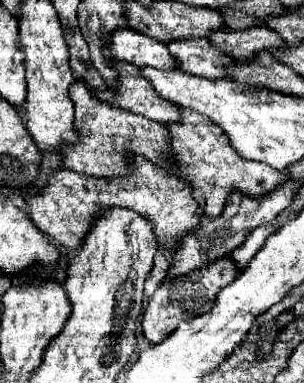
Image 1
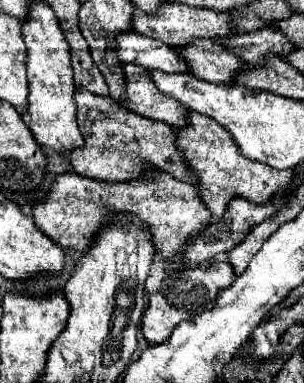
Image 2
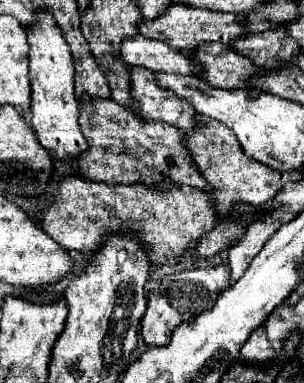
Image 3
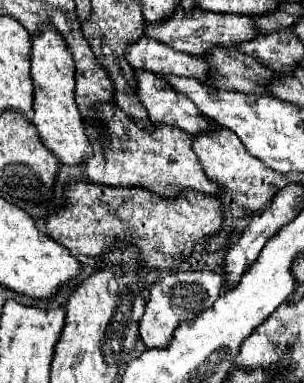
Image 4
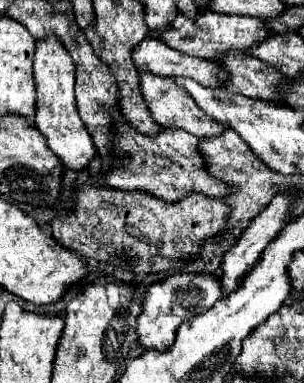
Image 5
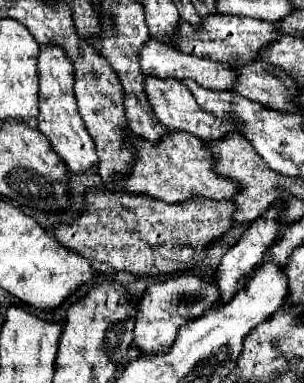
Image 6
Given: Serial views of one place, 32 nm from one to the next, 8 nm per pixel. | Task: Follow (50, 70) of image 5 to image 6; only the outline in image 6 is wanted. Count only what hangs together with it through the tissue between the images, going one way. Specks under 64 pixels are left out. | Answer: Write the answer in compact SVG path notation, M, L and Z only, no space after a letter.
M40 44L38 52L38 102L40 102L40 112L38 112L38 130L50 140L52 150L64 160L70 172L82 174L90 170L98 162L98 154L94 148L94 140L86 132L86 126L78 114L76 98L74 98L74 68L72 60L56 48L56 44Z

